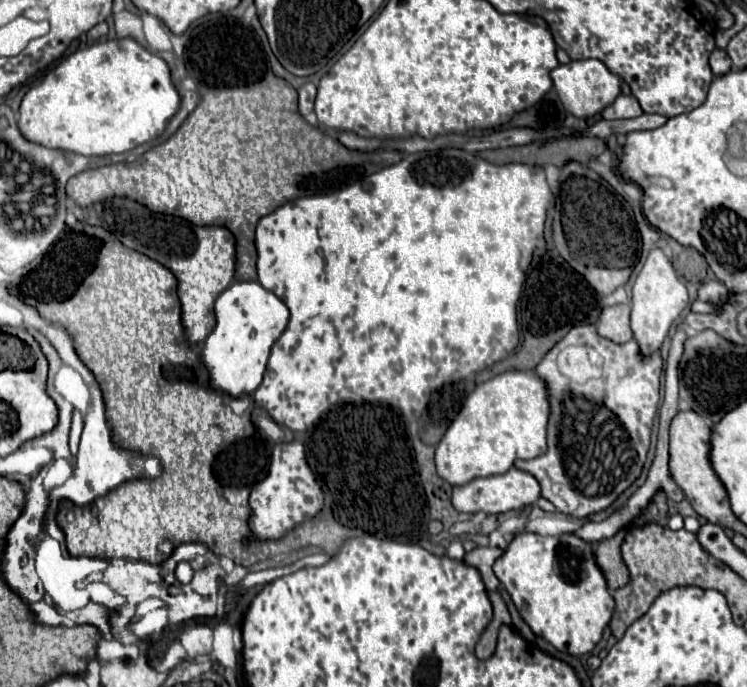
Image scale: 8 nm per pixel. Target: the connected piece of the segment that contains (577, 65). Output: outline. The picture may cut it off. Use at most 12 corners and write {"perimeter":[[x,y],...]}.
{"perimeter":[[599,59],[559,65],[551,79],[579,119],[621,95],[621,79]]}

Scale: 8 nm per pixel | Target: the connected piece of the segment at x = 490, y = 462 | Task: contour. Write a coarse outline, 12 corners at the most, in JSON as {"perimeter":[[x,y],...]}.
{"perimeter":[[507,371],[467,395],[435,451],[451,485],[547,451],[549,389]]}

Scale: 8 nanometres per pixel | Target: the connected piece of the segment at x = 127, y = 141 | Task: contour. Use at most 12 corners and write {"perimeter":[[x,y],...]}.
{"perimeter":[[135,39],[75,51],[21,133],[79,155],[163,135],[181,95]]}

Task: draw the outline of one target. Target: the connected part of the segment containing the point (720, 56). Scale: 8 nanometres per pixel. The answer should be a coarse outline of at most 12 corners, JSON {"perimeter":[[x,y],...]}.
{"perimeter":[[721,49],[711,53],[709,65],[715,77],[731,71],[731,59]]}

